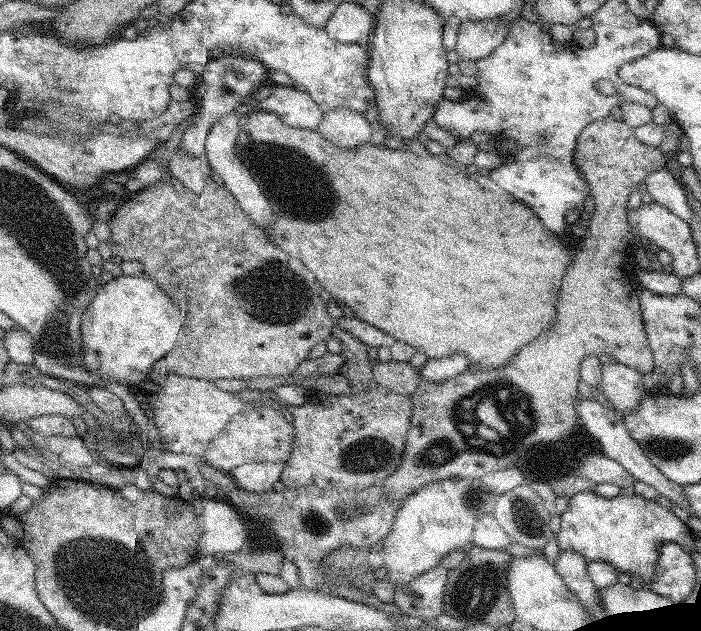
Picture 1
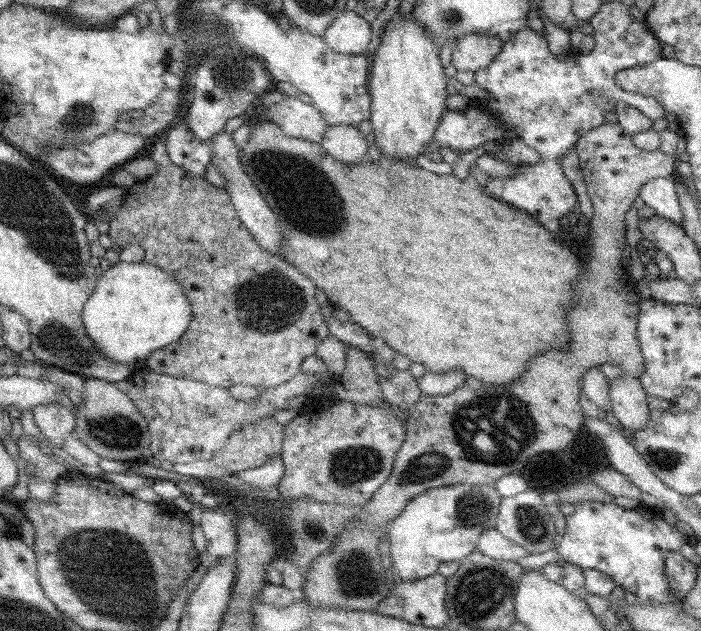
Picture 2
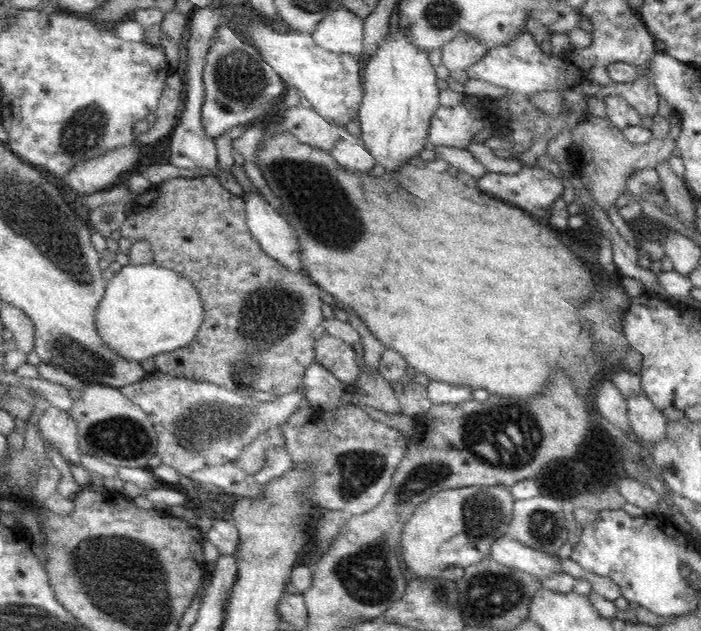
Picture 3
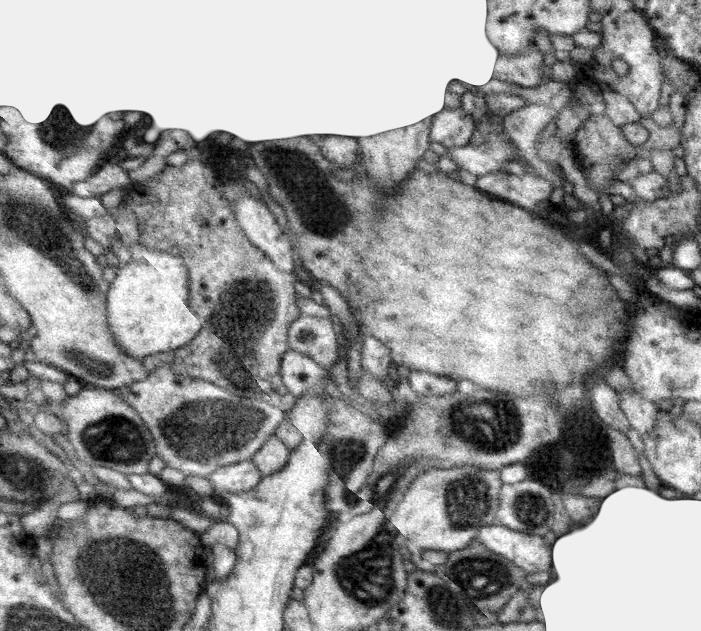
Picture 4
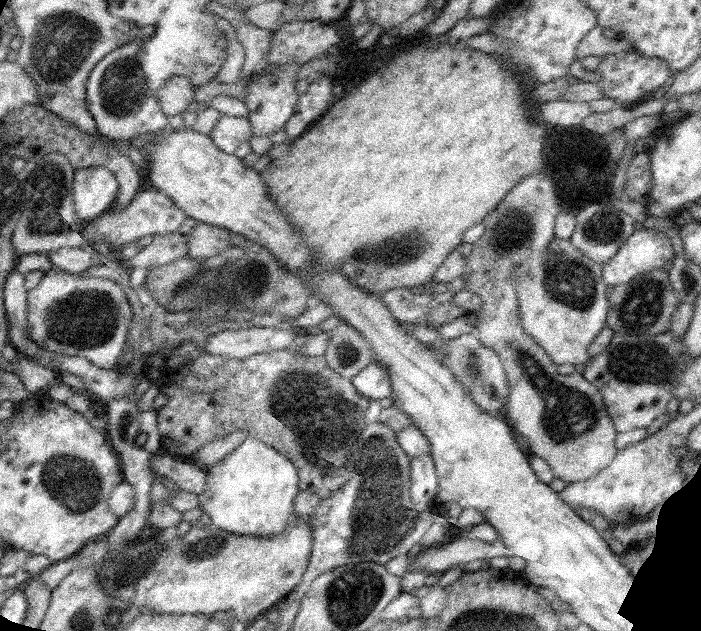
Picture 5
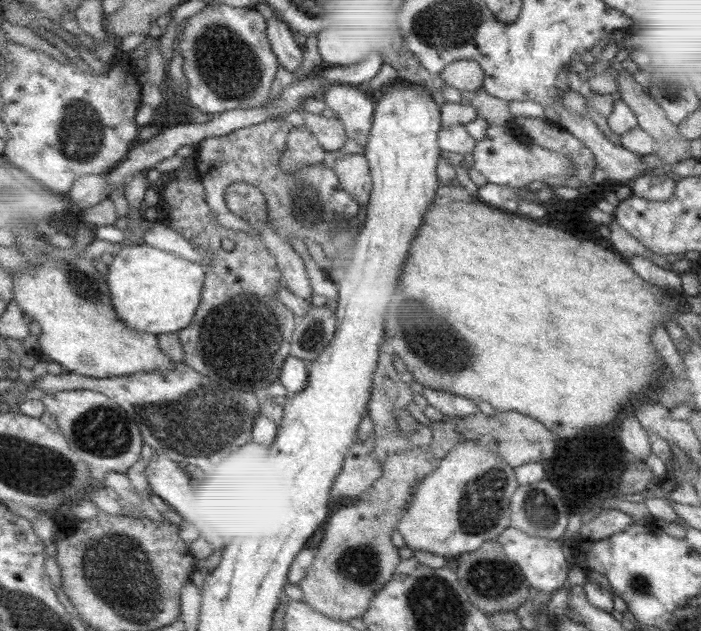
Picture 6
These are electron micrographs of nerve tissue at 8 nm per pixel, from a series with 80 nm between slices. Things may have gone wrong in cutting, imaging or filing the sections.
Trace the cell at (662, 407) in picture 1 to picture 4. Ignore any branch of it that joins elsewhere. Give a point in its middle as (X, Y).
(676, 451)

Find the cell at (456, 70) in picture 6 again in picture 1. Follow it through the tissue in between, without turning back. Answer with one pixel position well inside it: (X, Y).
(476, 39)

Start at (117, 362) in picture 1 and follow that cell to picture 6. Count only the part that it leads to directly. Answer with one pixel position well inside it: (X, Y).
(155, 291)

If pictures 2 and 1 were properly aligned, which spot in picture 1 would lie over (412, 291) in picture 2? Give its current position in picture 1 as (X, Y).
(413, 283)

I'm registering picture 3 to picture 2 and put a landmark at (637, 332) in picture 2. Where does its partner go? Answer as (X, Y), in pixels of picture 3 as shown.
(629, 326)

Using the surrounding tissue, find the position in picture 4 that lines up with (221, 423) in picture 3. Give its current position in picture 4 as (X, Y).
(221, 425)

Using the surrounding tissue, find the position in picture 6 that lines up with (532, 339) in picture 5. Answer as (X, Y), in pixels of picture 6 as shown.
(409, 500)

